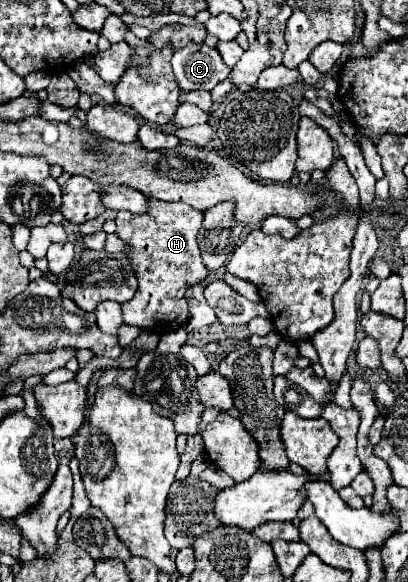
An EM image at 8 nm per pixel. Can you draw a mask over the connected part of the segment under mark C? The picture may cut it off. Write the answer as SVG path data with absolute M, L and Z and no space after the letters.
M195 42L179 48L173 54L171 66L181 92L213 90L231 72L231 68L221 60L217 48Z

